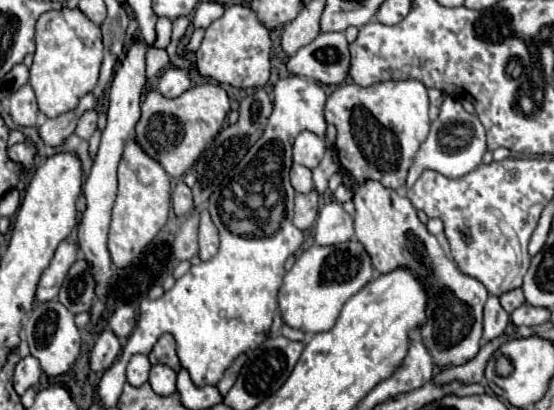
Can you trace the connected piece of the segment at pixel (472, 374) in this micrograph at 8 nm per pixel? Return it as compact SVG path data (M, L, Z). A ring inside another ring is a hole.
M519 332L503 334L503 336L499 336L499 338L491 340L491 342L485 342L485 344L481 346L479 354L477 354L473 360L469 360L469 362L465 362L465 364L461 364L461 366L447 366L447 368L443 368L443 370L433 378L433 382L435 382L437 386L447 386L447 384L451 384L451 382L461 382L461 384L477 384L477 382L481 382L481 380L483 380L485 366L487 366L491 354L493 354L503 342L513 340L513 338L521 338L521 334L519 334Z

